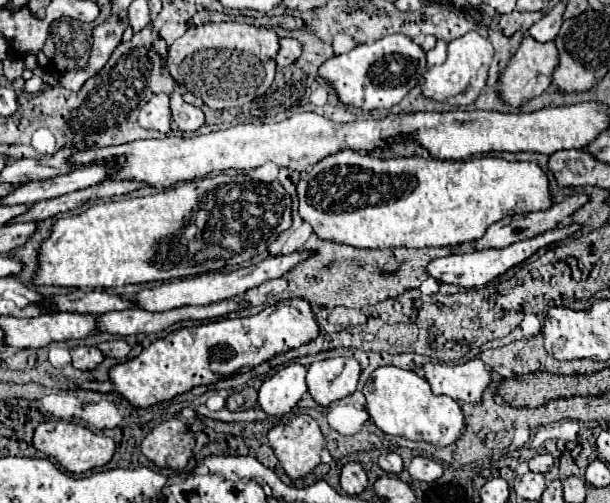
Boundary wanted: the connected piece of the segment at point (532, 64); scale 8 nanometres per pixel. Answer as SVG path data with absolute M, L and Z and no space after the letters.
M526 35L520 41L520 47L514 53L514 57L508 61L506 69L502 69L500 73L500 83L496 87L500 99L512 107L522 107L526 101L542 95L552 83L552 73L556 65L558 65L558 51L556 51L554 41L538 43L530 35Z

